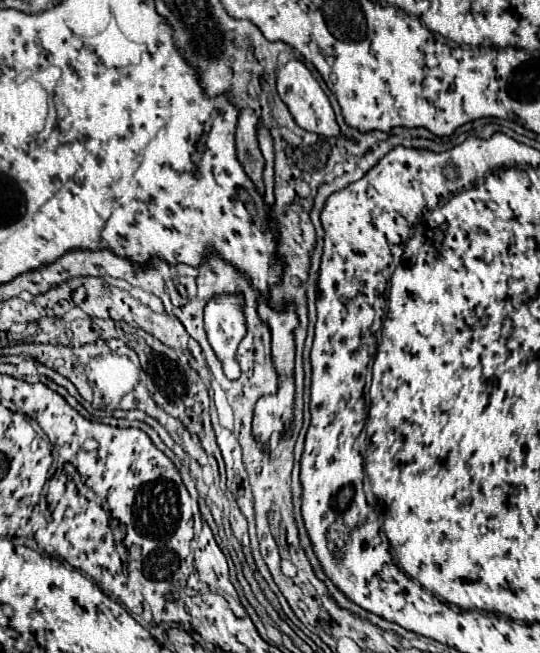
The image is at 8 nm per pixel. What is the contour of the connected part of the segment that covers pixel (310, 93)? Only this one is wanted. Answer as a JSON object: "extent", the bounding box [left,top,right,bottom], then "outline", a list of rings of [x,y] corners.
{"extent":[277,58,341,138],"outline":[[[293,58],[283,68],[279,68],[279,72],[277,72],[277,92],[279,92],[279,98],[287,104],[295,122],[303,130],[315,132],[315,134],[325,136],[325,138],[339,138],[341,136],[341,130],[337,126],[335,112],[331,108],[327,94],[321,90],[319,82],[313,78],[313,74],[307,70],[307,66],[303,62]]]}

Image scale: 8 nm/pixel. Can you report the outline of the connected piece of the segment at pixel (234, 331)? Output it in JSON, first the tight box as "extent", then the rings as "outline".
{"extent":[205,296,245,380],"outline":[[[219,296],[205,306],[205,330],[209,344],[230,380],[240,376],[240,366],[236,360],[237,344],[245,336],[241,302],[241,296]]]}

